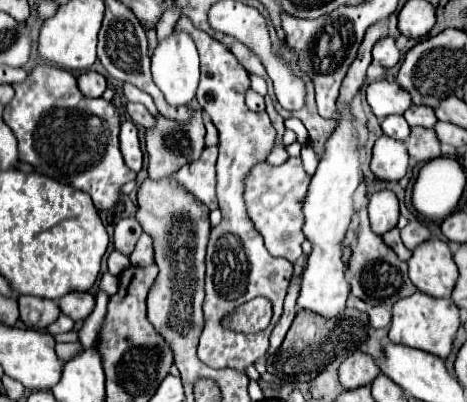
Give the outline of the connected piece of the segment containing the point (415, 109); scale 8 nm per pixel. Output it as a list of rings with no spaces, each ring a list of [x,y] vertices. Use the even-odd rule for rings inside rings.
[[[412,105],[408,109],[408,113],[404,113],[404,119],[408,121],[410,127],[418,125],[418,127],[434,127],[436,125],[436,115],[432,107],[424,107],[424,105]]]

